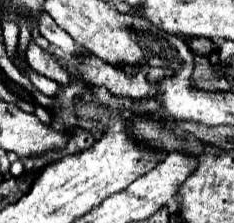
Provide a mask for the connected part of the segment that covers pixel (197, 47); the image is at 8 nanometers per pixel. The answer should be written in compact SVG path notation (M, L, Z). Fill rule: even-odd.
M187 39L187 45L193 53L199 53L199 55L209 55L215 51L215 45L209 39Z

